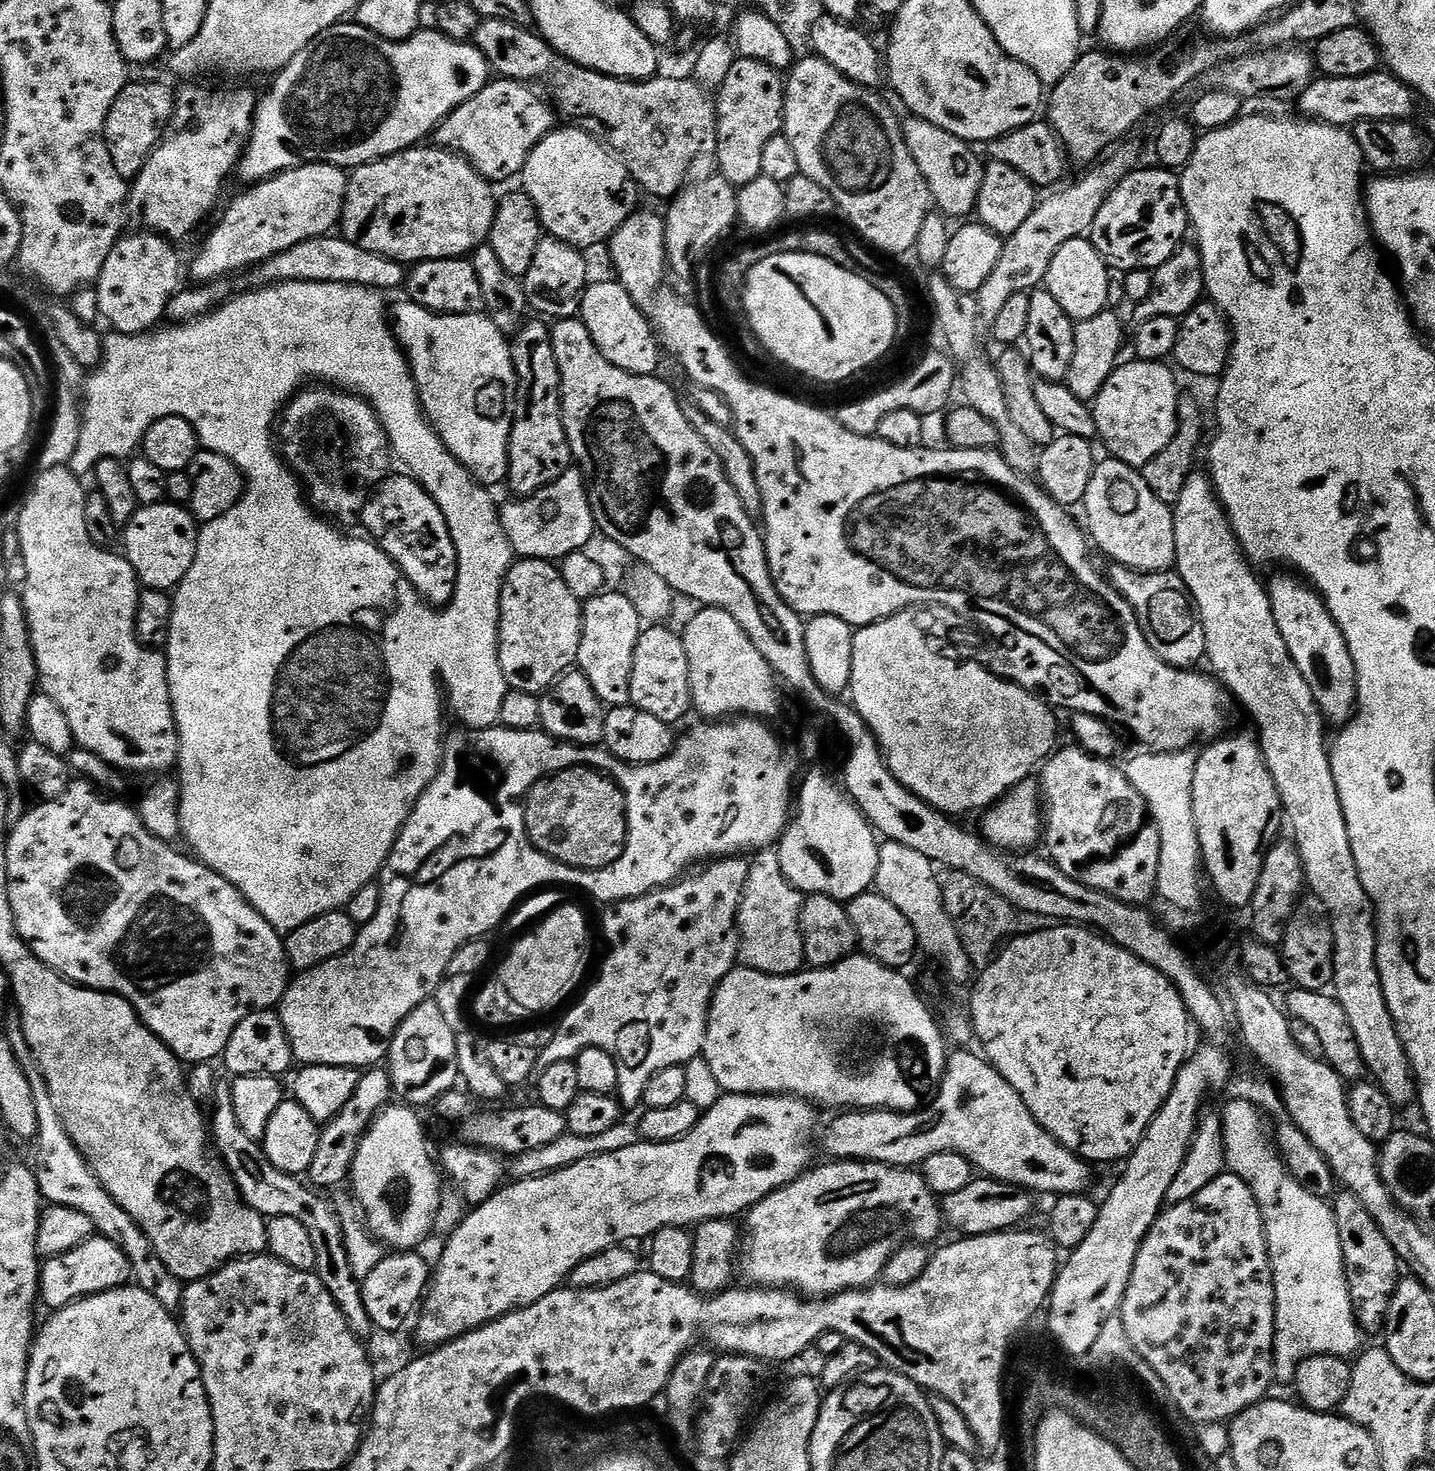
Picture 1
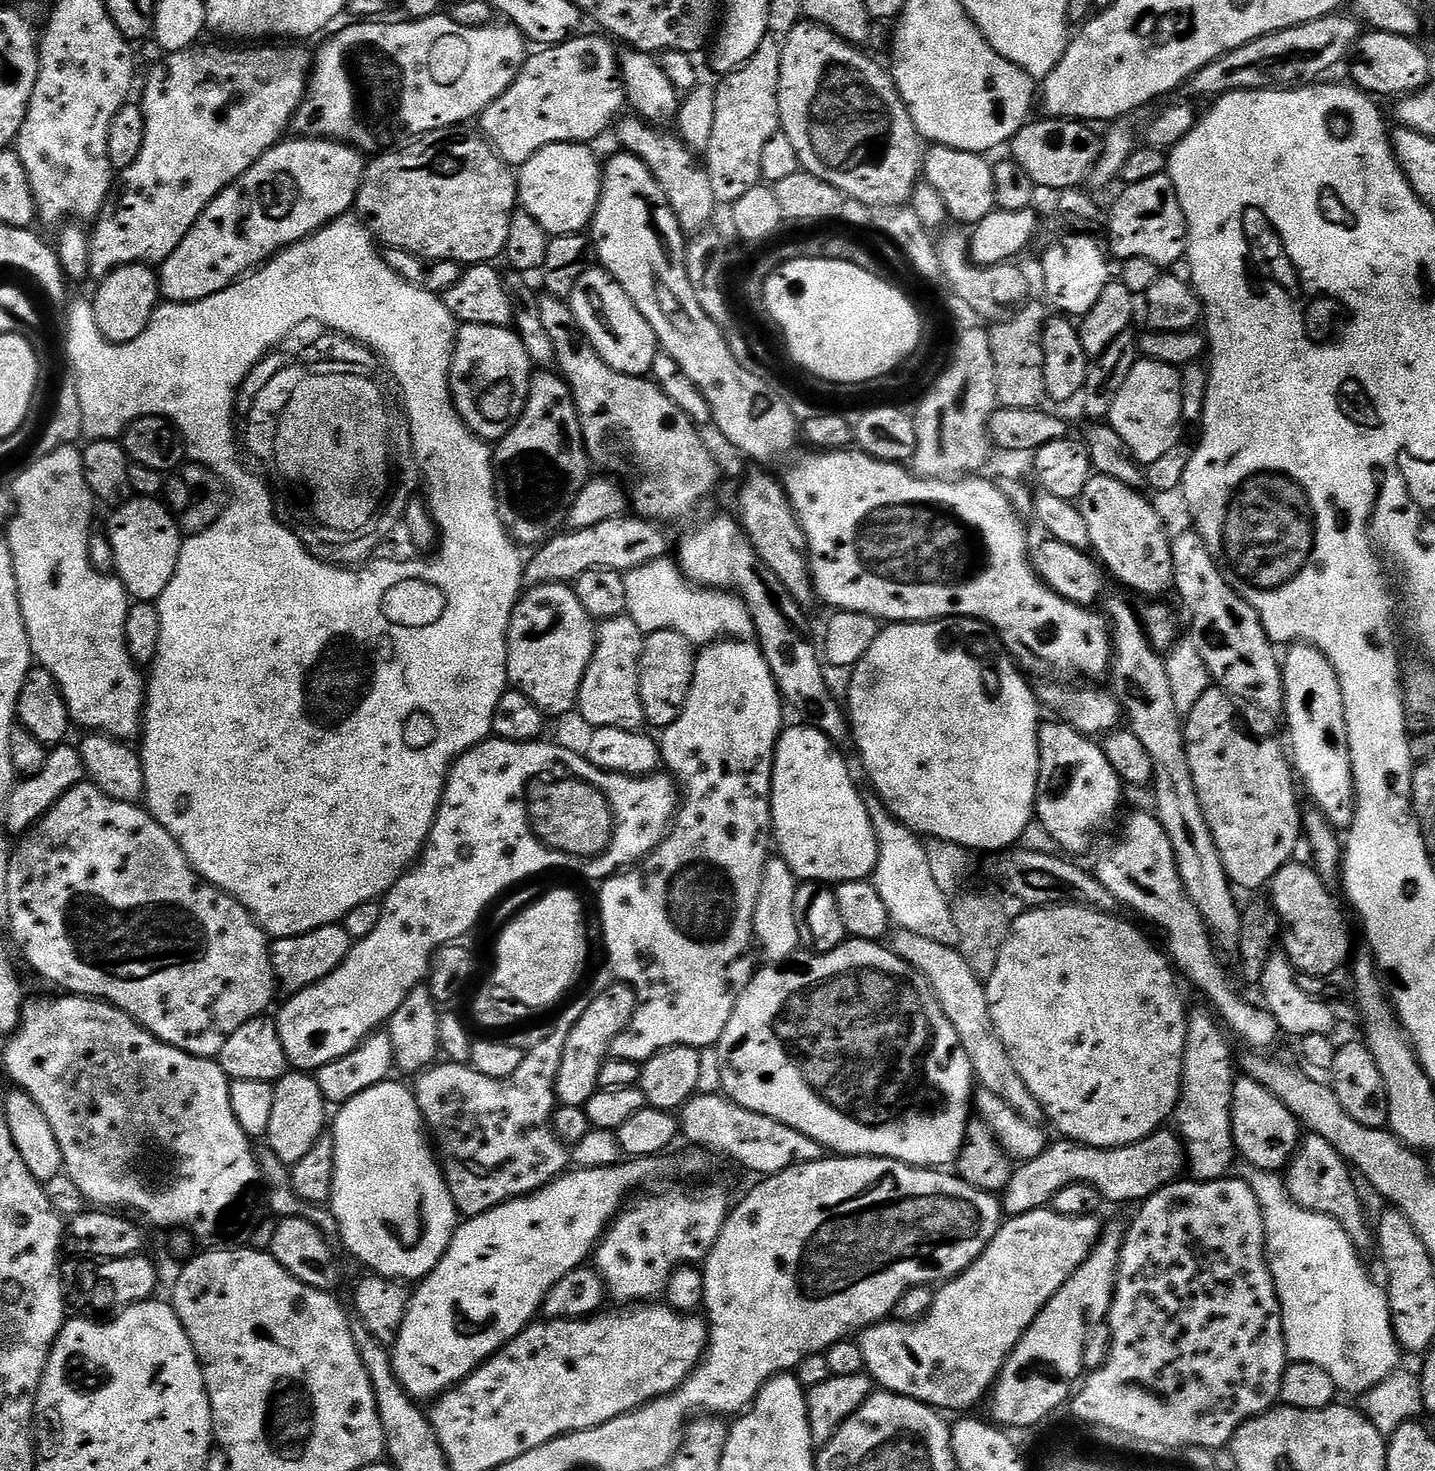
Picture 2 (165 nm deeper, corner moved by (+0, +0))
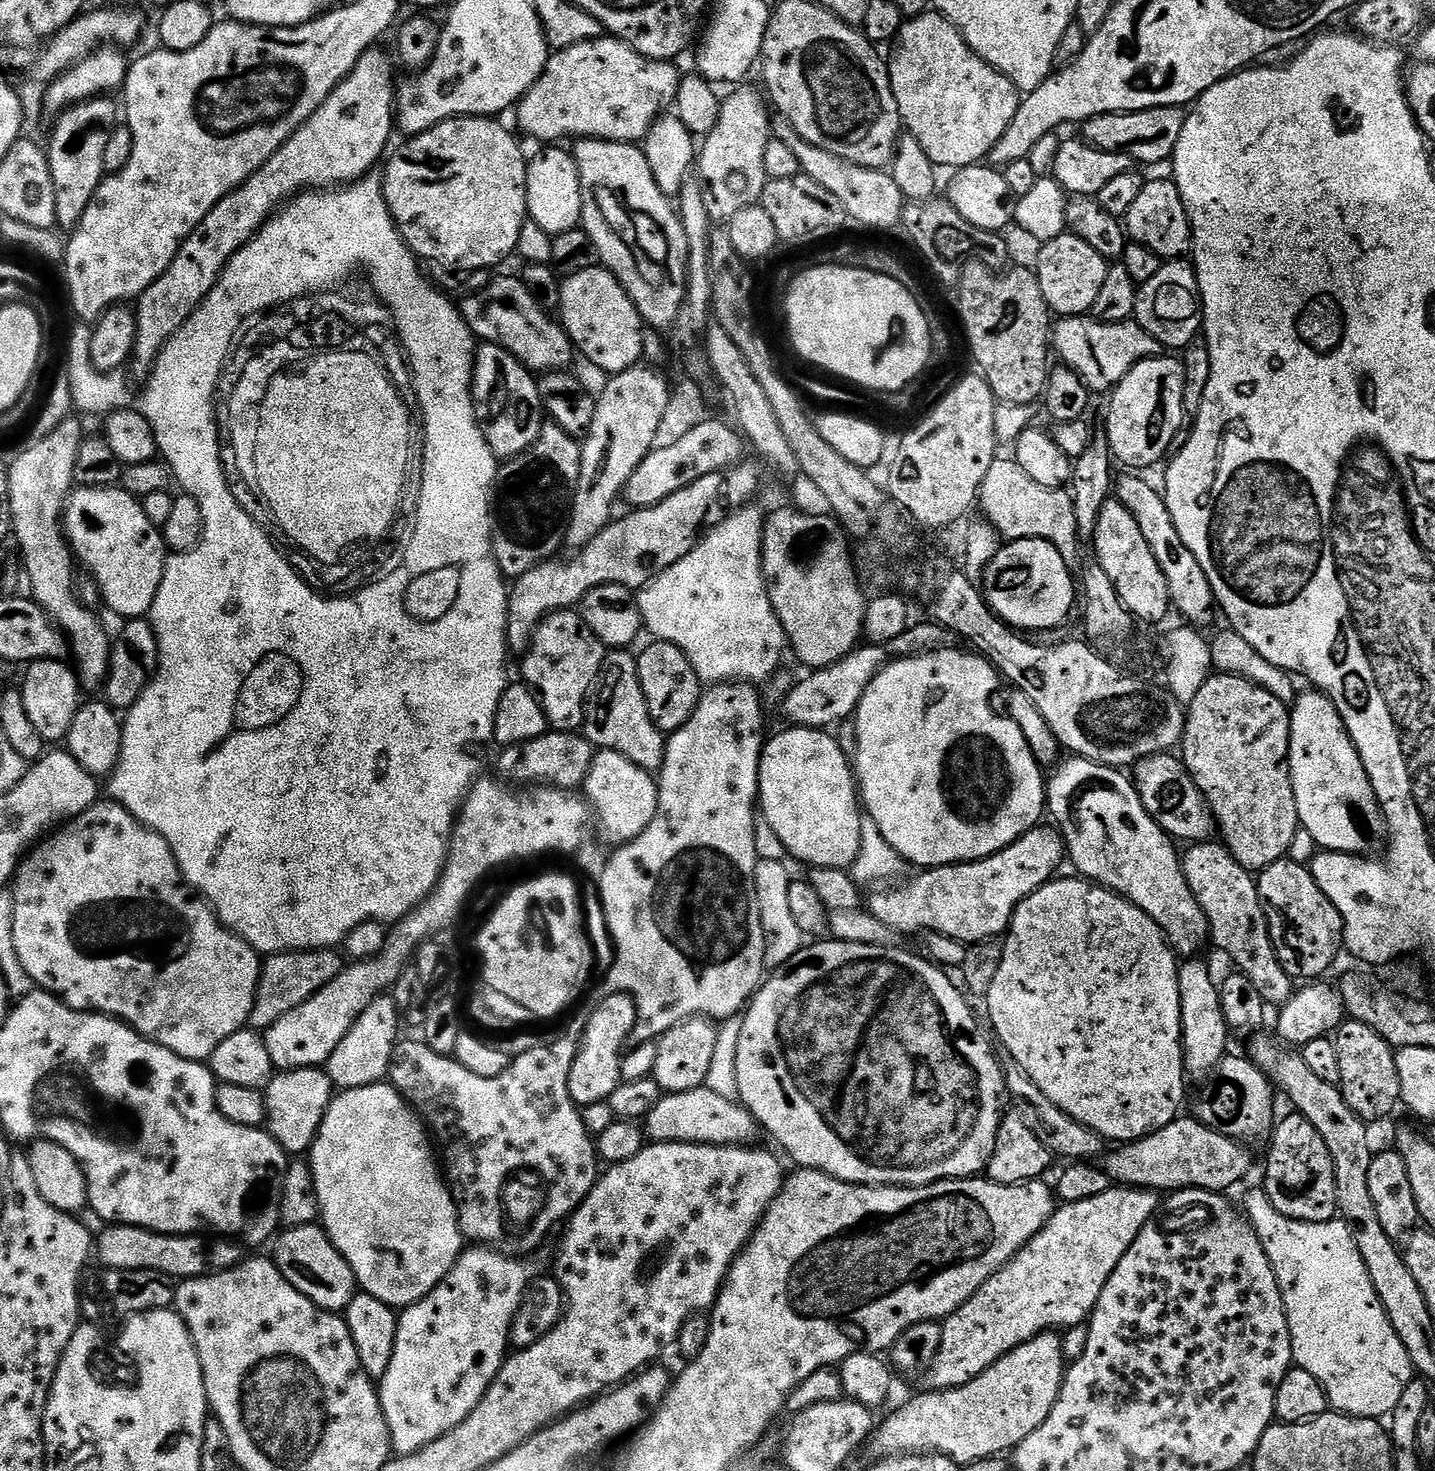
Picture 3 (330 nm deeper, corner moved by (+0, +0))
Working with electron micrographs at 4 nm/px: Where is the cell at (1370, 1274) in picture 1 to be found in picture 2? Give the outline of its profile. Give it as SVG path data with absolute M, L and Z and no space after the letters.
M1308 1134L1301 1139L1300 1147L1292 1155L1283 1182L1295 1204L1311 1212L1334 1218L1340 1223L1342 1230L1346 1230L1357 1250L1368 1247L1371 1249L1374 1232L1370 1227L1370 1220L1368 1224L1368 1216L1364 1213L1364 1204L1360 1201L1360 1192L1356 1189L1352 1176L1354 1177L1353 1169L1348 1161L1342 1158L1342 1154L1338 1154L1334 1145L1326 1142L1326 1138Z

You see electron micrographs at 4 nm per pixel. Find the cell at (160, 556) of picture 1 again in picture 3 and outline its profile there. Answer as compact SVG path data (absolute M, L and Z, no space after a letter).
M119 486L77 487L68 497L68 507L64 510L64 535L68 537L73 557L81 565L84 563L86 572L100 583L101 598L110 611L117 612L123 618L144 618L151 613L158 586L162 586L166 545L163 531L155 528L150 518L146 518L146 510L142 510L137 497Z

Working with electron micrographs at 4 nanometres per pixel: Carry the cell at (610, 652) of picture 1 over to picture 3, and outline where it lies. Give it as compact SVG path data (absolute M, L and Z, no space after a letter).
M612 650L604 657L604 666L598 683L590 696L590 703L586 708L586 719L582 729L585 740L589 740L596 750L614 750L630 762L642 766L647 772L656 774L664 767L665 733L650 718L650 710L646 706L646 698L642 694L642 682L638 678L637 657L628 650Z

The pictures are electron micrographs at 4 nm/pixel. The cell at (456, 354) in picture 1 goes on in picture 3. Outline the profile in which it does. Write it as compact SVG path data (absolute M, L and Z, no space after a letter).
M481 343L477 347L476 366L472 371L472 401L476 403L480 428L497 461L525 455L544 435L546 413L537 377L502 346Z

